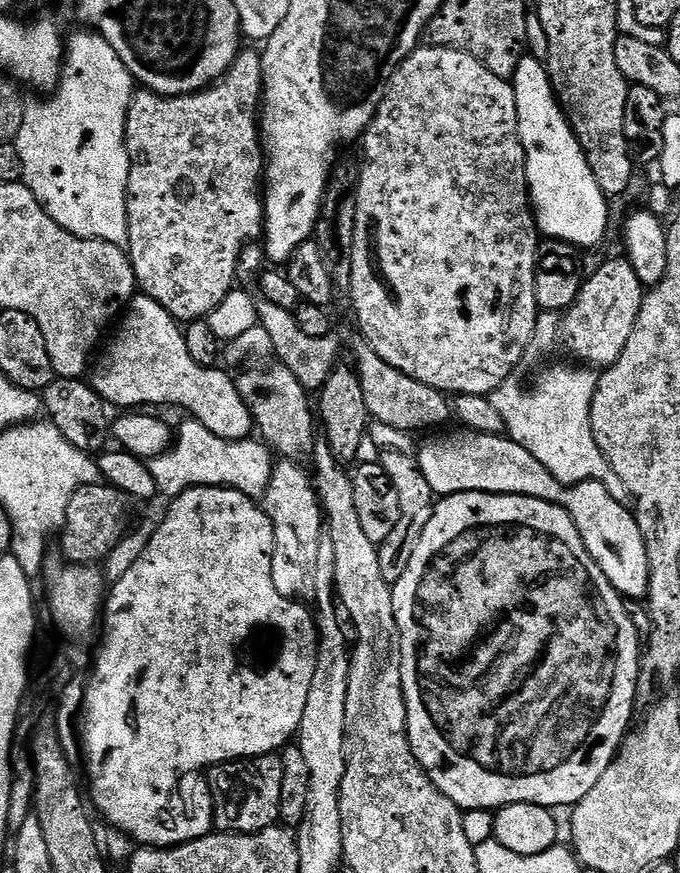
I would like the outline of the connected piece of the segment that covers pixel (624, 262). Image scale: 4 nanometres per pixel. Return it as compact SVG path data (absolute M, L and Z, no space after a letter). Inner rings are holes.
M626 258L608 260L593 276L591 273L576 301L562 316L562 344L564 340L565 350L573 356L571 359L596 370L618 362L626 342L630 342L630 334L634 334L634 322L638 322L645 291L645 285L640 283L634 266Z

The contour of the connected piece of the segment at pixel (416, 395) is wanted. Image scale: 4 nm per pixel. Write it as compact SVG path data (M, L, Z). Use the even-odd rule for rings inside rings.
M360 342L357 346L354 367L360 375L362 394L366 394L368 414L373 421L385 423L386 426L405 433L417 434L416 432L428 432L431 428L443 429L440 427L448 419L453 419L452 400L445 393L402 374L394 366L387 364L367 342Z

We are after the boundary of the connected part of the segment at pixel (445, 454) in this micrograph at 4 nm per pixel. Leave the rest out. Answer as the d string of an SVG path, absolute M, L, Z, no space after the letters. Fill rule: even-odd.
M465 431L461 432L462 434L450 434L448 436L440 436L444 434L438 434L438 436L430 441L428 441L423 447L419 447L416 457L419 462L419 468L422 470L422 474L426 477L426 482L429 483L430 488L433 492L433 495L439 497L453 496L454 493L462 492L484 492L484 493L498 493L504 496L524 496L524 497L534 497L538 498L540 501L549 501L551 504L557 504L560 508L566 509L570 514L571 518L574 521L575 525L578 526L579 536L582 538L583 545L586 546L587 552L594 558L596 565L602 570L604 577L610 582L613 589L617 591L619 595L624 595L628 598L640 598L643 599L648 593L649 586L649 558L646 557L646 548L645 540L642 538L641 528L637 524L635 518L635 513L628 507L628 509L622 504L623 501L620 501L617 497L612 496L606 486L603 486L597 480L587 480L586 482L576 483L567 485L564 483L558 482L556 478L545 466L542 465L542 462L538 458L534 458L532 454L525 447L520 446L515 443L513 440L509 440L506 436L490 436L482 435L480 433Z

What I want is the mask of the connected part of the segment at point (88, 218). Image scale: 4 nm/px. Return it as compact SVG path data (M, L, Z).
M84 30L88 32L76 32L68 40L68 53L63 53L62 67L60 68L60 82L55 92L51 93L47 98L36 98L36 100L27 105L24 109L24 117L22 118L22 126L15 134L14 143L18 150L18 158L22 158L22 170L24 171L23 184L32 191L34 198L38 198L38 202L46 210L46 214L50 214L50 218L54 218L54 222L58 222L58 226L62 226L70 234L74 234L78 238L86 238L87 240L101 240L102 242L110 242L114 246L122 249L128 247L128 179L130 178L130 158L126 150L126 114L130 110L130 102L134 95L134 81L130 70L126 70L126 66L122 62L122 58L118 58L118 54L114 50L114 46L110 46L110 42L106 42L106 38L102 38L100 33L95 30Z

